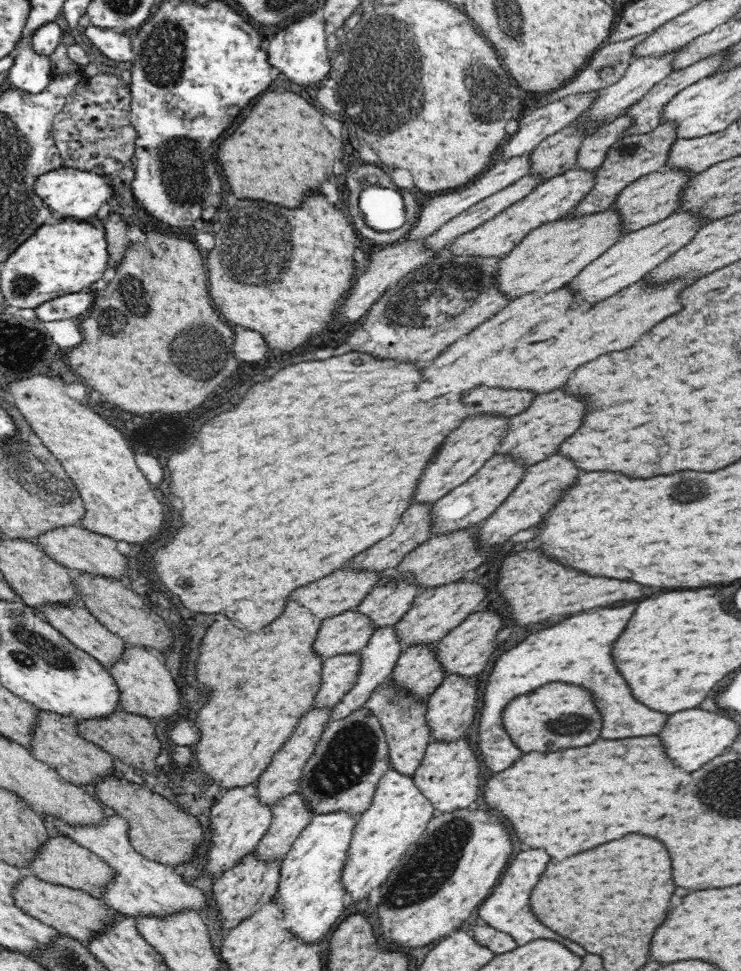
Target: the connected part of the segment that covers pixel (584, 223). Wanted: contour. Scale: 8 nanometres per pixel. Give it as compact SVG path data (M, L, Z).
M613 207L584 216L568 213L566 217L531 230L517 247L499 259L496 286L508 299L532 295L533 292L554 292L576 278L578 273L615 245L622 236L621 218Z

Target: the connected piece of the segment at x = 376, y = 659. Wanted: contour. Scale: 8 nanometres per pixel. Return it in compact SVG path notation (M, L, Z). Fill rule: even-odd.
M384 626L376 629L371 639L366 643L366 646L360 650L360 672L354 686L342 697L342 700L337 705L333 706L329 720L340 720L364 707L364 702L368 700L373 690L391 676L392 669L395 667L396 661L399 659L404 648L403 642L399 640L395 633L395 626Z

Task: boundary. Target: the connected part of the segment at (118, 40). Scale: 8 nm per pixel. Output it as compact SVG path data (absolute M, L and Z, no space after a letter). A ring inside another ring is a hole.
M90 24L85 28L85 34L104 56L118 62L132 62L134 58L132 44L124 32Z

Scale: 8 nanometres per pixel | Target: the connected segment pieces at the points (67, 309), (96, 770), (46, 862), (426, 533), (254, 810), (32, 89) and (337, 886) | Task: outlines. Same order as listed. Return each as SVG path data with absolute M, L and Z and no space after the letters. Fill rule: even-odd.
M87 291L64 294L50 302L44 302L42 306L34 309L34 313L40 322L82 318L94 304L94 297L93 292Z
M39 709L37 723L33 728L32 757L51 765L59 772L60 777L76 786L95 785L101 778L114 777L114 757L98 745L88 742L77 729L78 720Z
M60 835L53 838L48 837L45 840L45 843L33 856L28 873L35 875L42 881L74 888L78 891L87 892L90 896L101 898L103 892L106 891L106 886L112 884L115 870L91 850L70 840L70 837Z
M414 504L404 512L396 530L374 544L370 550L354 556L350 560L350 568L359 570L375 570L382 572L386 568L394 568L405 554L424 544L431 534L430 504Z
M257 783L223 791L223 797L210 812L210 844L206 850L204 870L214 879L220 878L223 872L234 868L244 856L255 852L260 839L266 834L272 820L270 804L262 804L257 796Z
M24 33L15 50L11 52L13 58L12 68L8 71L10 84L32 94L42 92L53 74L52 61L49 56L40 54L32 49L30 35Z
M344 811L316 815L307 827L298 835L291 849L285 854L280 865L280 883L273 896L283 908L281 920L283 928L287 928L303 942L321 942L322 936L332 930L338 918L344 913L347 900L345 886L342 884L341 872L347 859L347 850L351 843L352 831L360 815L350 815Z

